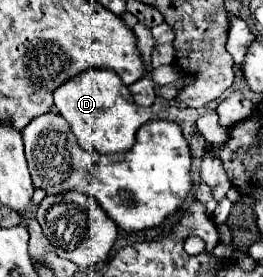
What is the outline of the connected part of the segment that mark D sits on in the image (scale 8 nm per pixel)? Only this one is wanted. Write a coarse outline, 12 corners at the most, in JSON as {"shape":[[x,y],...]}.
{"shape":[[108,69],[54,91],[80,147],[126,153],[152,107]]}

